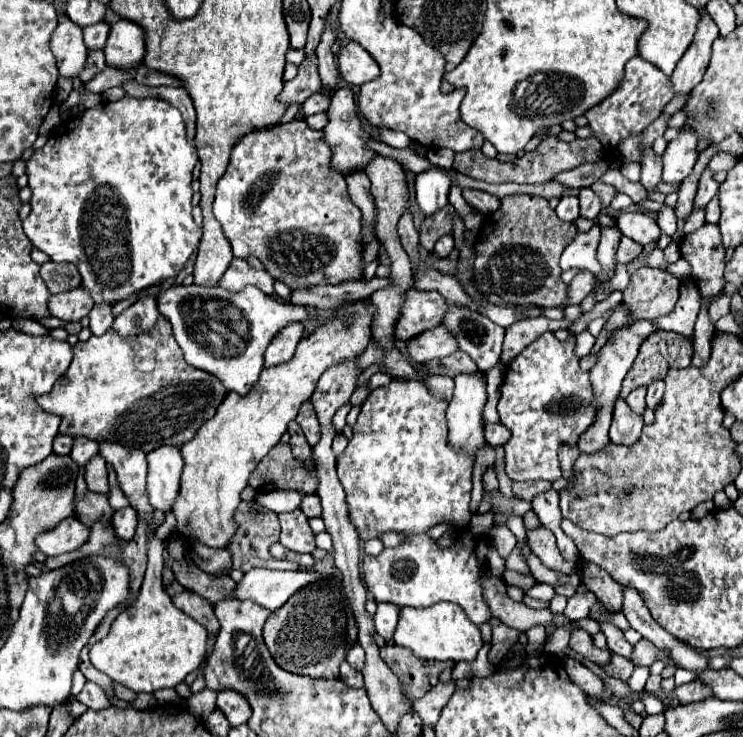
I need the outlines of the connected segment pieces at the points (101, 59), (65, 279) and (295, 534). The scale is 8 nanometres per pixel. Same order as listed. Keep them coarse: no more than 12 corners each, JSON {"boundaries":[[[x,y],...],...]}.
{"boundaries":[[[89,50],[87,66],[79,74],[81,82],[89,82],[105,68],[103,50]],[[45,262],[41,278],[51,294],[81,284],[79,270],[69,262]],[[301,510],[279,514],[281,544],[313,552],[315,534]]]}

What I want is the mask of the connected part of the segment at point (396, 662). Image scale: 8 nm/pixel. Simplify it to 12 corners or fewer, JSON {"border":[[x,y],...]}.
{"border":[[397,644],[381,658],[413,698],[429,692],[445,662],[423,662]]}

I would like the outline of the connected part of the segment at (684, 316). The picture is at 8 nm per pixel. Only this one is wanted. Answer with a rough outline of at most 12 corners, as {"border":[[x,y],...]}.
{"border":[[681,290],[669,316],[653,320],[659,330],[693,338],[701,308],[699,290]]}

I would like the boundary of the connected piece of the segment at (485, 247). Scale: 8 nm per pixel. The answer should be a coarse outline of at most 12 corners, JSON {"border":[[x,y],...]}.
{"border":[[541,196],[501,199],[477,242],[481,294],[567,306],[579,234]]}

